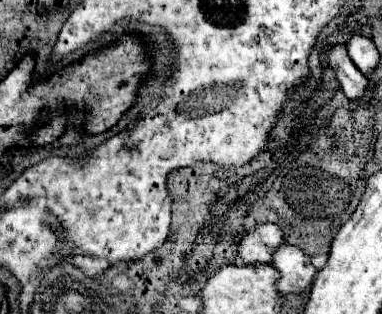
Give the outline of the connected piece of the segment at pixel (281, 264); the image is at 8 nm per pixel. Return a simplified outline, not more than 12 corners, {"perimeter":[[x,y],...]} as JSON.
{"perimeter":[[301,249],[273,253],[283,295],[303,293],[317,269]]}

